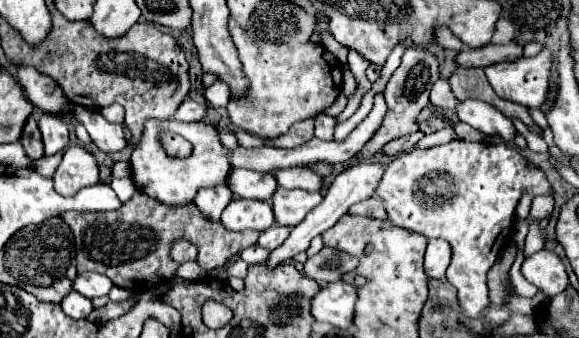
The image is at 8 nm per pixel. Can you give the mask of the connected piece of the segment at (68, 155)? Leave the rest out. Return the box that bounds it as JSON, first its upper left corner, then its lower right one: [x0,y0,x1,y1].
[52,146,100,196]

